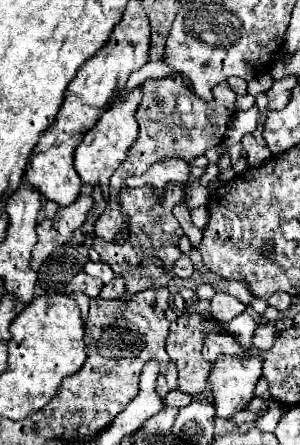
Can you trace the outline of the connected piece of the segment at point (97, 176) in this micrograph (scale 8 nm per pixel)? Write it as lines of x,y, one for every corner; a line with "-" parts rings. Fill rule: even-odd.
140,86
126,90
124,96
118,94
110,102
110,106
104,110
104,114
100,116
100,120
94,124
94,128
90,128
84,134
82,144
74,152
74,166
76,166
76,172
80,174
82,182
92,184
92,186
96,186
96,184
102,186
104,198
108,198
108,182
110,182
110,176
124,162
126,150
132,146
132,142
138,136
138,122
134,118
134,112
136,112
140,100
142,100

